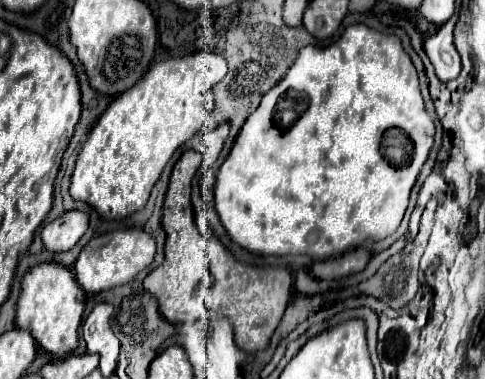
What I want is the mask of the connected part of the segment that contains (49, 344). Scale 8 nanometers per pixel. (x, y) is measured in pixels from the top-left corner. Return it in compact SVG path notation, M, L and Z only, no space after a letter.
M60 263L34 265L22 279L22 293L16 303L16 327L28 329L32 337L52 355L64 357L78 345L78 327L84 315L84 291L74 273Z

